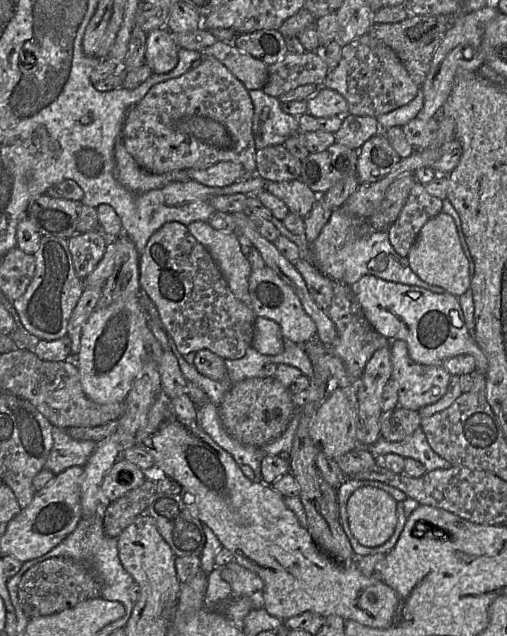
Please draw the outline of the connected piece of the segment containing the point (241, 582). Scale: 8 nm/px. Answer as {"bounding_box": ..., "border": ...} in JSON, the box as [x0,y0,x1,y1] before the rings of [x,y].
{"bounding_box":[220,560,263,609],"border":[[[234,560],[220,567],[227,567],[236,573],[235,580],[230,583],[233,597],[249,599],[253,609],[263,608],[263,582],[257,574],[239,565]]]}

